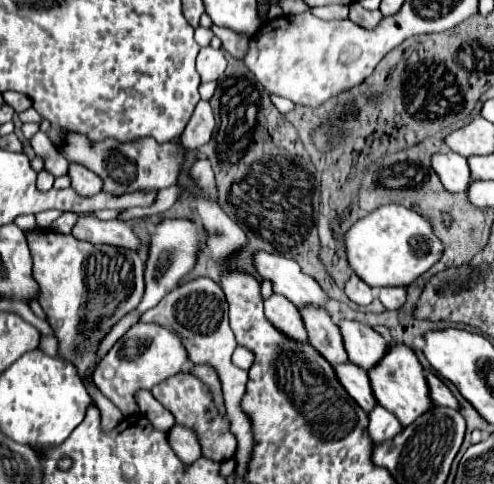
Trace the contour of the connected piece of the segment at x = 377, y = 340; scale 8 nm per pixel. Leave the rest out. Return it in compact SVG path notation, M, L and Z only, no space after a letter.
M341 320L337 326L341 328L349 360L359 368L371 370L389 352L391 344L373 328L351 320Z

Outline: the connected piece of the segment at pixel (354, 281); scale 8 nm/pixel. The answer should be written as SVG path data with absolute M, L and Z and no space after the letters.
M351 274L351 278L347 280L347 284L345 284L345 294L347 294L353 302L357 302L357 304L361 304L361 306L371 304L371 300L375 298L373 288L369 288L357 274Z

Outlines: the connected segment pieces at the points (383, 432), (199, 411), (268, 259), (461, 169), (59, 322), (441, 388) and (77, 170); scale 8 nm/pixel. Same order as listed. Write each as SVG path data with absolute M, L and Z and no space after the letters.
M375 406L373 414L369 414L369 436L375 444L395 438L401 432L401 424L393 414L389 414L383 406Z
M179 372L177 376L171 376L165 382L153 386L151 392L175 416L177 424L183 424L183 426L193 428L197 432L205 458L215 460L215 462L225 462L225 460L233 458L235 448L237 448L237 440L229 430L229 420L225 416L217 414L217 410L213 406L213 398L209 398L209 390L203 382L199 382L191 374Z
M259 252L255 256L255 264L261 278L273 282L273 292L291 300L297 308L303 306L325 308L325 304L331 300L321 290L321 286L299 268L295 260L289 260L281 254Z
M441 150L439 154L435 154L431 160L431 168L439 174L443 186L449 192L465 192L473 182L467 160L451 150Z
M25 230L25 238L33 258L33 278L41 288L39 304L45 310L57 340L61 342L61 358L71 360L77 370L81 370L81 378L85 382L85 370L95 360L95 344L115 322L135 310L143 298L143 260L137 250L109 244L91 244L77 240L71 234L59 234L53 230Z
M429 372L427 374L427 382L429 382L429 394L433 394L433 404L435 406L445 406L445 408L459 410L457 398L453 398L451 390L443 384L443 380L439 376L435 376L433 372Z
M79 164L69 166L69 176L71 176L71 186L81 196L93 196L93 194L103 192L103 180Z

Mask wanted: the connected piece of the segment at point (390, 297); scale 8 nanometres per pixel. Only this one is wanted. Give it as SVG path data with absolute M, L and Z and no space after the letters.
M381 288L379 300L387 310L399 310L407 302L407 290L405 288Z

